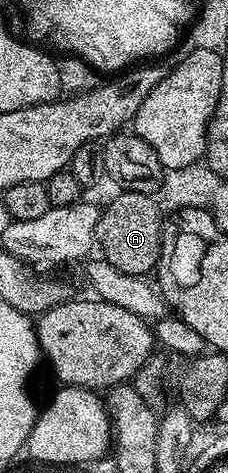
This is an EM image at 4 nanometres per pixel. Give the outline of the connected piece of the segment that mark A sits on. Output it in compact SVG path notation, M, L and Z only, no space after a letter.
M127 191L117 194L108 206L100 209L95 244L104 252L101 253L103 260L108 261L118 271L143 278L151 274L160 261L166 217L162 212L161 202L153 194Z

